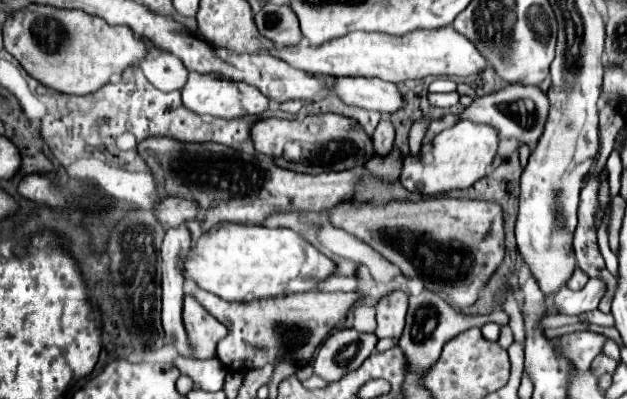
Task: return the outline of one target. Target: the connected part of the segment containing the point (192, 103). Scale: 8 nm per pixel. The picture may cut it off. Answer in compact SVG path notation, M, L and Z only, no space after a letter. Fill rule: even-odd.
M189 72L189 80L181 90L181 98L191 112L199 116L213 116L223 120L235 120L249 114L259 116L271 108L269 98L263 96L255 86L249 86L245 82L229 82L215 74L199 74L199 72Z

